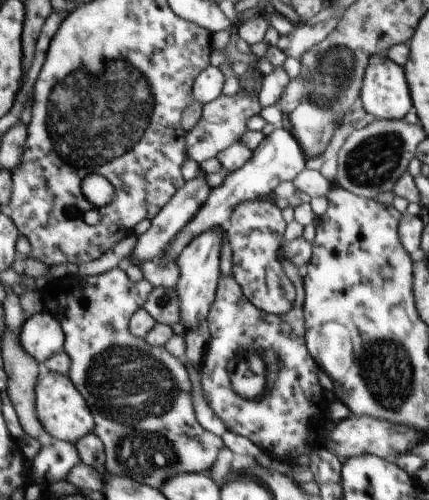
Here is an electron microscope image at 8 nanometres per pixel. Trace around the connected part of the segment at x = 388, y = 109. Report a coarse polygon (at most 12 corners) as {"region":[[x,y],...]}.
{"region":[[372,55],[358,104],[368,118],[402,120],[410,111],[403,67]]}

